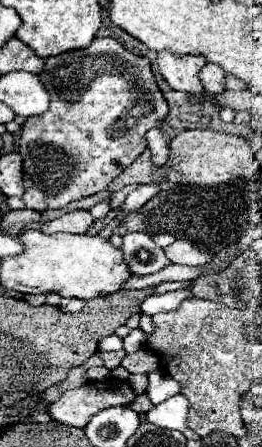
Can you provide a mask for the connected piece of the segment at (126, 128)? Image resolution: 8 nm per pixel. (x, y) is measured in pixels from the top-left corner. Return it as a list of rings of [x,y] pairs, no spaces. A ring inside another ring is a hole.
[[[95,38],[91,42],[89,48],[83,48],[83,50],[71,50],[71,52],[65,52],[65,54],[59,54],[59,56],[51,56],[45,60],[45,70],[41,72],[39,80],[43,82],[45,90],[51,92],[51,108],[45,112],[45,114],[39,114],[39,116],[33,116],[33,118],[27,118],[27,122],[23,124],[21,128],[21,136],[19,136],[19,154],[23,156],[23,182],[25,182],[25,194],[23,194],[23,202],[25,202],[25,208],[31,208],[31,210],[55,210],[55,208],[63,208],[65,204],[73,202],[73,200],[81,200],[85,196],[91,196],[95,192],[101,192],[105,190],[135,158],[139,158],[145,148],[147,148],[147,130],[155,128],[161,120],[165,120],[169,108],[167,108],[167,102],[161,94],[161,90],[157,88],[157,82],[153,80],[153,72],[151,72],[151,62],[149,58],[143,58],[143,56],[135,56],[131,54],[129,50],[125,50],[117,40],[113,38]]]

